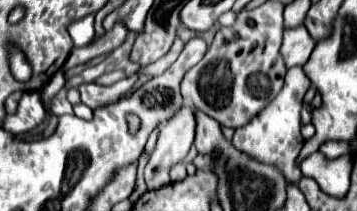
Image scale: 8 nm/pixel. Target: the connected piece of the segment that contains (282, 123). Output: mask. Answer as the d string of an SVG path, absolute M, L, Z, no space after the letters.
M291 67L285 75L285 85L281 89L281 93L263 109L259 111L259 115L255 115L255 119L251 119L251 123L235 129L235 135L233 135L233 145L263 161L263 163L275 163L281 173L291 181L291 183L297 183L303 175L297 167L297 157L299 157L299 151L303 147L303 137L301 137L301 103L303 103L303 97L309 89L311 81L307 79L307 75L303 73L301 67Z

